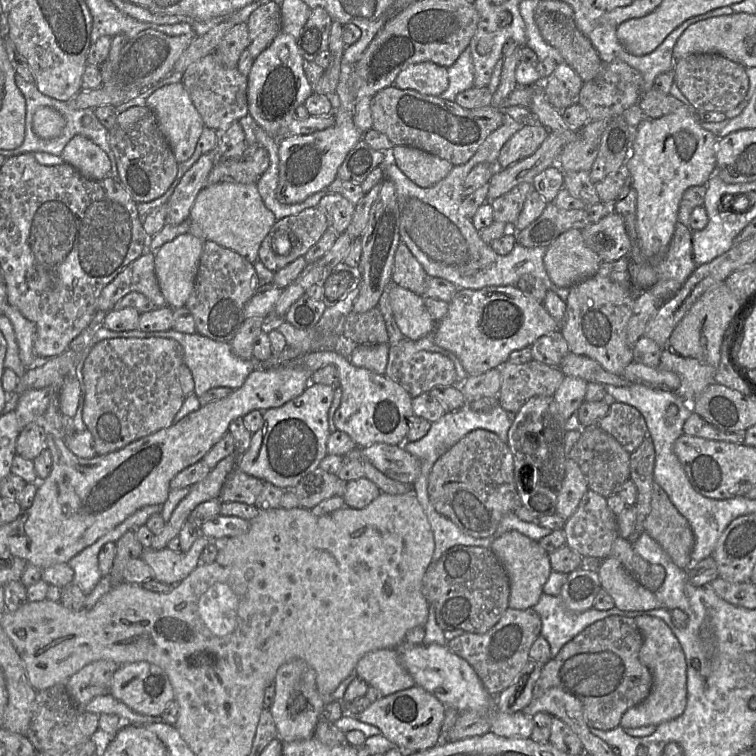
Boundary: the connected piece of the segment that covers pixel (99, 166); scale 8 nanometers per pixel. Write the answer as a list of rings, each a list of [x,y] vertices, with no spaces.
[[[75,135],[64,147],[61,158],[83,176],[101,180],[109,176],[111,163],[107,154],[90,139]]]

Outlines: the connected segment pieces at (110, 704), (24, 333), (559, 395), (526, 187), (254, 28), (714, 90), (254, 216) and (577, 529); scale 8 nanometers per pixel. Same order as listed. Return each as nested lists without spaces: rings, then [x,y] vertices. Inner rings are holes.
[[[111,694],[95,697],[82,709],[97,715],[101,713],[115,714],[124,719],[124,726],[164,723],[161,716],[148,716],[134,712],[124,703],[114,698]]]
[[[8,303],[3,315],[11,322],[19,348],[20,360],[28,369],[35,359],[33,345],[36,336],[36,325],[26,319],[17,308]]]
[[[565,376],[563,382],[554,393],[554,400],[559,414],[566,421],[585,401],[587,383],[584,379]]]
[[[525,182],[491,202],[493,219],[496,222],[515,224],[521,213],[528,194],[534,190],[533,183]]]
[[[274,2],[259,6],[251,13],[246,24],[248,29],[247,50],[255,59],[282,31],[279,6]]]
[[[690,54],[673,65],[673,77],[682,94],[699,110],[727,112],[735,108],[746,96],[749,78],[746,68],[719,54]]]
[[[229,182],[206,185],[196,197],[190,219],[201,226],[207,240],[237,252],[252,264],[258,261],[259,248],[277,221],[265,206],[257,184]]]
[[[590,489],[582,497],[572,516],[566,520],[563,530],[566,535],[566,546],[582,558],[606,559],[610,555],[614,541],[619,537],[617,516],[609,508],[606,498]]]

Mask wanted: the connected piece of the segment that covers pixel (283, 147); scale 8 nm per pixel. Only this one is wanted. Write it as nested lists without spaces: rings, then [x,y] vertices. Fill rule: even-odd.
[[[341,61],[341,71],[336,94],[330,98],[335,124],[329,128],[306,135],[295,135],[278,142],[279,181],[277,199],[283,204],[296,204],[310,195],[326,189],[337,177],[337,170],[349,151],[362,138],[353,121],[354,95],[352,92],[353,66]]]

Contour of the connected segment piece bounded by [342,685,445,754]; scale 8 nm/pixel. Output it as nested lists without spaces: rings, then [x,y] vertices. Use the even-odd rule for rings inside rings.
[[[413,686],[409,689],[395,692],[372,702],[359,714],[349,709],[349,704],[343,703],[343,716],[355,718],[380,729],[381,734],[395,744],[403,753],[415,752],[433,748],[439,744],[441,726],[445,716],[444,705],[425,689]]]

